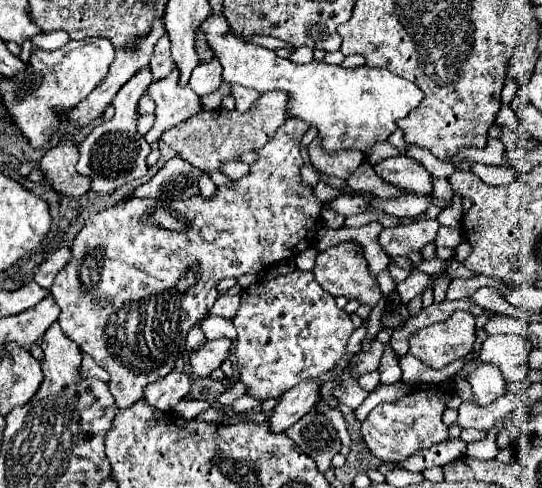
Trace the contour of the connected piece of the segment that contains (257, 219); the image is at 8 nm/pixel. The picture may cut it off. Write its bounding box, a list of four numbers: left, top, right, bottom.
[50,120,322,408]

